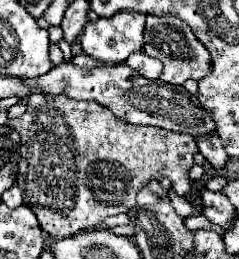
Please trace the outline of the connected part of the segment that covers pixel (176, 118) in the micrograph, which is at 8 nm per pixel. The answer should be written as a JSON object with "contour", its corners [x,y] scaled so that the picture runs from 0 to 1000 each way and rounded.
{"contour":[[[297,239],[230,255],[213,278],[105,309],[121,340],[146,355],[197,355],[197,363],[280,363],[314,386],[397,386],[456,417],[490,456],[531,463],[573,486],[649,486],[690,494],[715,510],[774,510],[799,525],[874,525],[900,510],[891,448],[841,417],[833,371],[791,363],[766,332],[690,324],[682,309],[615,309],[565,270],[548,270],[531,247],[481,247],[481,255],[414,255],[414,263],[322,263]]]}

